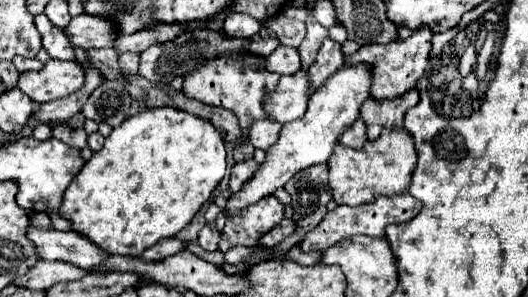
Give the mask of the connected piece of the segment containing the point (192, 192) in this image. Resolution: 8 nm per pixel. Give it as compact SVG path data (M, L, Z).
M173 106L147 108L125 118L105 138L105 144L73 178L63 196L59 214L73 222L73 230L85 234L113 256L139 256L163 238L173 238L199 212L205 200L225 176L227 150L221 132L207 118L199 118Z

